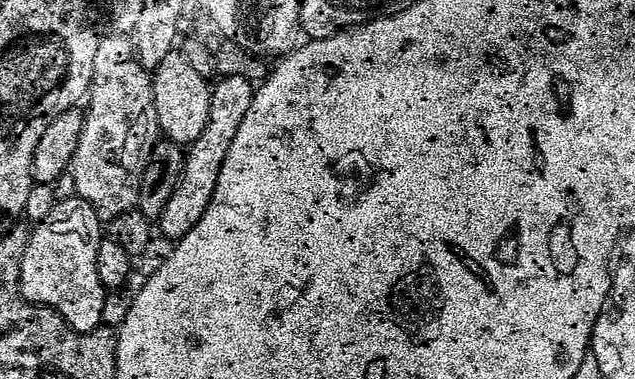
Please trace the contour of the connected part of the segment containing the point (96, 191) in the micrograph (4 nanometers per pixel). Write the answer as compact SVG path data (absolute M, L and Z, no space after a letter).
M109 33L109 36L106 34L104 38L102 38L101 43L95 49L93 82L89 88L87 96L87 104L88 103L89 112L87 110L84 112L83 122L81 124L81 136L77 142L77 148L73 154L73 162L71 164L71 178L75 181L75 189L77 190L76 198L88 203L94 212L98 211L99 214L106 215L106 217L122 215L123 213L134 210L137 206L143 169L151 157L151 149L156 145L159 138L159 128L157 125L157 118L155 117L155 101L153 100L153 80L150 72L137 60L137 56L133 50L132 38L126 37L124 34L116 33Z

